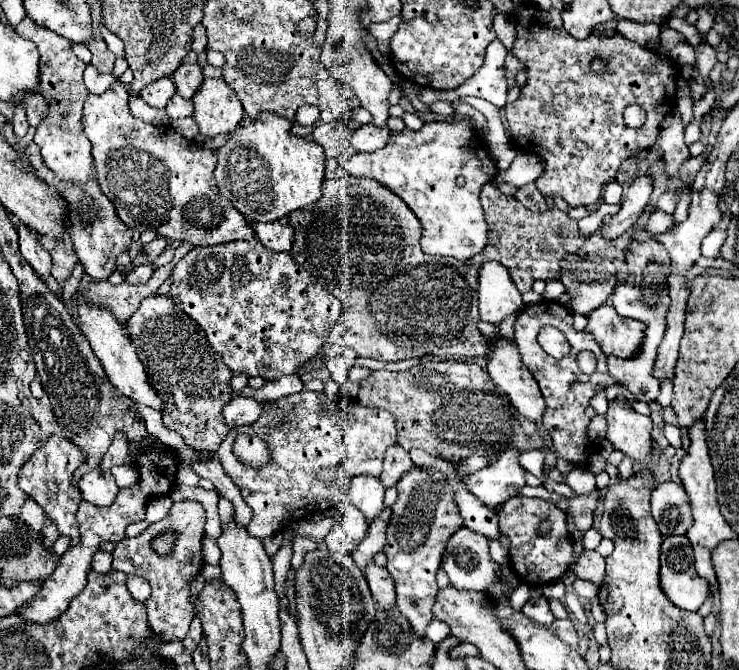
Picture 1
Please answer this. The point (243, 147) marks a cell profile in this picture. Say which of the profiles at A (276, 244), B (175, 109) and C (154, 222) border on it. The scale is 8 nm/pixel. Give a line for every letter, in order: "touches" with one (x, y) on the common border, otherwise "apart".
A: touches (268, 221)
B: apart
C: touches (224, 195)

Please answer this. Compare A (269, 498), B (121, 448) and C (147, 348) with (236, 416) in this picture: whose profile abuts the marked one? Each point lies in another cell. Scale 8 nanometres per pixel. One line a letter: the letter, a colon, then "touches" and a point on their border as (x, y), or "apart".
A: touches (253, 422)
B: apart
C: touches (222, 413)

